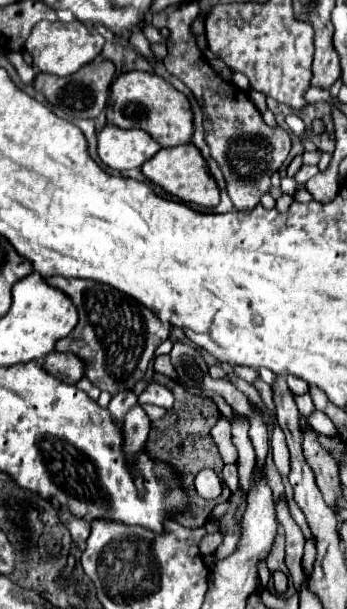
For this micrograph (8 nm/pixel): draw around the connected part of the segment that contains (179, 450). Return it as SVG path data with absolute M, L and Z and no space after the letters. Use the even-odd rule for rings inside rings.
M202 397L202 401L176 401L172 409L166 411L166 415L162 417L162 423L152 423L152 431L146 443L146 453L154 459L154 461L164 461L172 467L172 473L180 479L180 489L186 493L188 497L188 509L182 513L172 515L174 521L178 521L184 527L202 527L210 515L210 511L216 505L226 502L230 495L230 489L223 483L221 495L214 501L206 501L202 499L196 489L194 489L194 477L210 467L212 471L216 471L218 475L222 473L224 461L218 453L218 447L210 435L210 429L216 425L216 421L220 419L220 411L216 407L216 403L208 397Z

